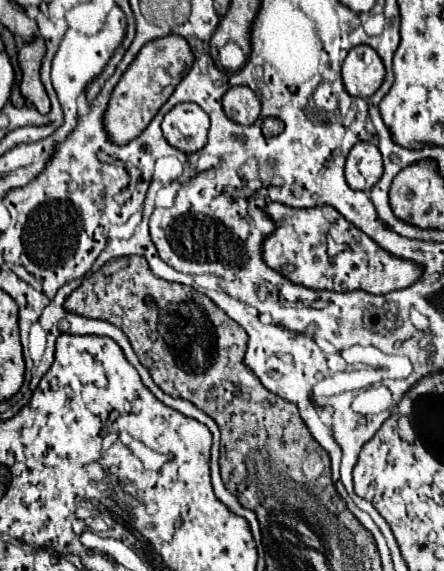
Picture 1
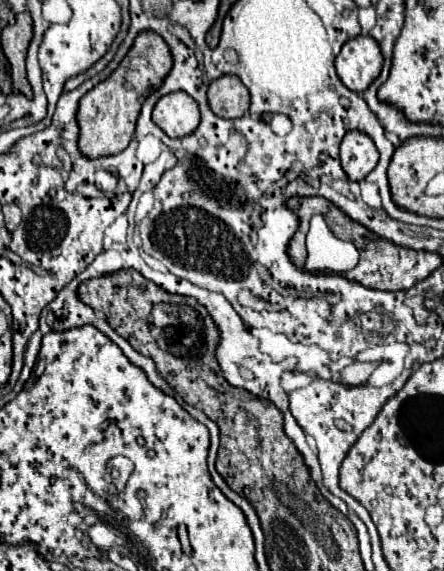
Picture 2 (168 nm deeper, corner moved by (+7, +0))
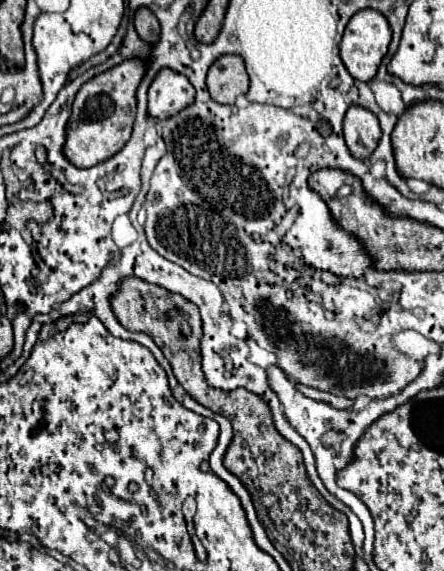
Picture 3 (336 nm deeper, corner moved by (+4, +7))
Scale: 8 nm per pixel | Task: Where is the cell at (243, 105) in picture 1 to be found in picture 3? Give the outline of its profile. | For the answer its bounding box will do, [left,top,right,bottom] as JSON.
[206,55,248,105]

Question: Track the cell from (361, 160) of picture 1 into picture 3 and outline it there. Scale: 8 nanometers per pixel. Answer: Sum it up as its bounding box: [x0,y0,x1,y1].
[343,107,382,161]

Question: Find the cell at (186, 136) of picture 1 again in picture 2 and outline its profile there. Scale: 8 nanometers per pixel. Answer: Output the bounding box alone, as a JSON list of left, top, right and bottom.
[153,92,199,138]

